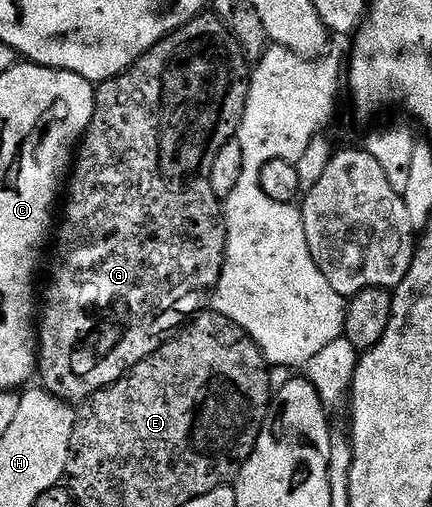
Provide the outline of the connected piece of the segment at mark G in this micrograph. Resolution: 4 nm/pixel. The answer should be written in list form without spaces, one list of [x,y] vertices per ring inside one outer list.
[[[206,17],[193,18],[187,26],[156,43],[125,74],[110,78],[95,89],[94,115],[77,151],[76,161],[68,178],[68,189],[64,194],[64,205],[60,210],[60,225],[56,230],[58,263],[54,266],[54,279],[46,290],[46,303],[43,306],[41,303],[40,306],[40,325],[36,330],[37,369],[40,371],[40,378],[42,374],[41,385],[60,399],[85,400],[91,394],[120,380],[136,364],[143,362],[150,354],[155,354],[160,345],[159,340],[173,335],[183,323],[193,319],[205,307],[202,305],[211,301],[218,288],[226,259],[226,220],[223,203],[212,192],[212,163],[224,144],[235,141],[250,95],[250,78],[242,45],[230,35],[221,17]]]

